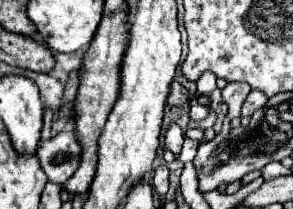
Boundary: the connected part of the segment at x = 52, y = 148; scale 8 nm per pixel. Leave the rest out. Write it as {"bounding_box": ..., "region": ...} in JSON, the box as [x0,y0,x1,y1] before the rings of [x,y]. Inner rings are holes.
{"bounding_box":[37,131,81,185],"region":[[[61,131],[57,137],[53,137],[49,141],[41,141],[37,155],[39,155],[41,167],[47,173],[49,181],[57,183],[57,185],[63,185],[69,177],[73,177],[73,173],[77,171],[77,167],[81,163],[81,145],[79,145],[77,133],[75,131]]]}

